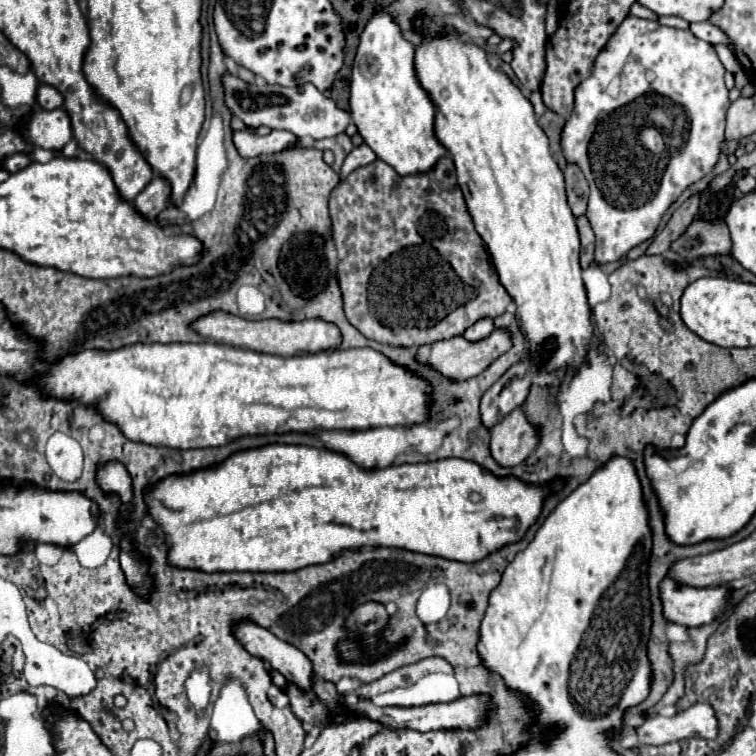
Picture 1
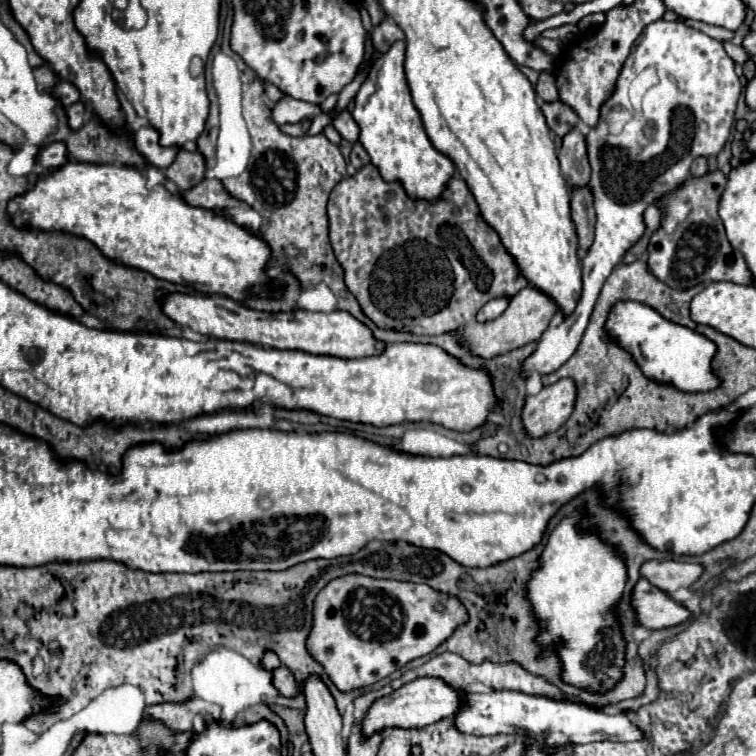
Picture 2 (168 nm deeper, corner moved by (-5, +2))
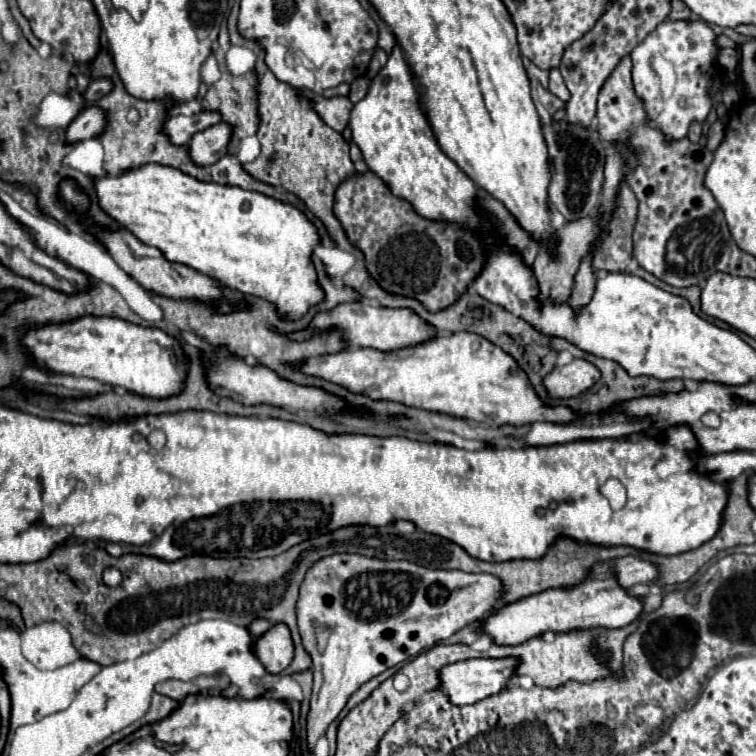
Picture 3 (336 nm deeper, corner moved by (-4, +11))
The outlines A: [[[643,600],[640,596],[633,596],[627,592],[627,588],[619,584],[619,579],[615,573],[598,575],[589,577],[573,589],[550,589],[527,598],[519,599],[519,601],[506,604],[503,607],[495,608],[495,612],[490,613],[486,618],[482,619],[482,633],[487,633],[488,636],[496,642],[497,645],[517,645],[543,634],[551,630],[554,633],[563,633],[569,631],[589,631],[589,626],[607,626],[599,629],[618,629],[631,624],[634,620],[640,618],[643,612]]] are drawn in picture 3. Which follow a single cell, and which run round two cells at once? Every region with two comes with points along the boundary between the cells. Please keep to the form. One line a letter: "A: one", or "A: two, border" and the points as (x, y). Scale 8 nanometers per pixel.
A: one

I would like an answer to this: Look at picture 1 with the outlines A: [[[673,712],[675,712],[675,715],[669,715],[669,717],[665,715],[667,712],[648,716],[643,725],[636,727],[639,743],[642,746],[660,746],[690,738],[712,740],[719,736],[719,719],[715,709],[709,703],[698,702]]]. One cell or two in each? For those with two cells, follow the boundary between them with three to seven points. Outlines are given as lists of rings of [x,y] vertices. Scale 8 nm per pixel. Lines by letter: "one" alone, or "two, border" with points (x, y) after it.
A: one

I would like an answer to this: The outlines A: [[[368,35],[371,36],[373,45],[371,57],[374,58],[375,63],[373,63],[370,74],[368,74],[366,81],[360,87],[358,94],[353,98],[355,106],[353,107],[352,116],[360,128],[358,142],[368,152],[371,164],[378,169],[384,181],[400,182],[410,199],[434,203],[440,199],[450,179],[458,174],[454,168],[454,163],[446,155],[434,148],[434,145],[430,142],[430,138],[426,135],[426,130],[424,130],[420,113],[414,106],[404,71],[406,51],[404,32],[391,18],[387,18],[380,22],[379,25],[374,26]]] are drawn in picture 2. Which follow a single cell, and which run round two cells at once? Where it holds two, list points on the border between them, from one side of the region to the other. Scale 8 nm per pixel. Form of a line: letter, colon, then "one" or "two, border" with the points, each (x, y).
A: two, border (404, 42), (396, 40), (385, 52), (373, 53)

